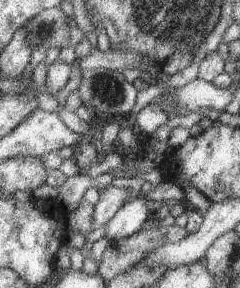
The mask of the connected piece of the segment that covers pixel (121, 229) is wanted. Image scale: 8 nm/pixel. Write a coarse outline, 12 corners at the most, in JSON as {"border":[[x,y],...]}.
{"border":[[139,194],[104,226],[112,242],[130,237],[154,214]]}

